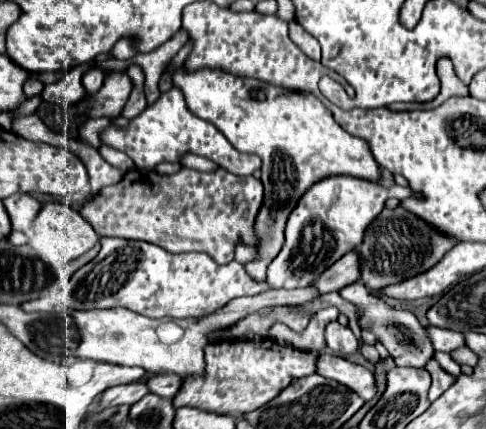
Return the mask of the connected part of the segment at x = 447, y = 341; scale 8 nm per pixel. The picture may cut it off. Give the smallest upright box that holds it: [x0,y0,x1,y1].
[426,327,464,353]

